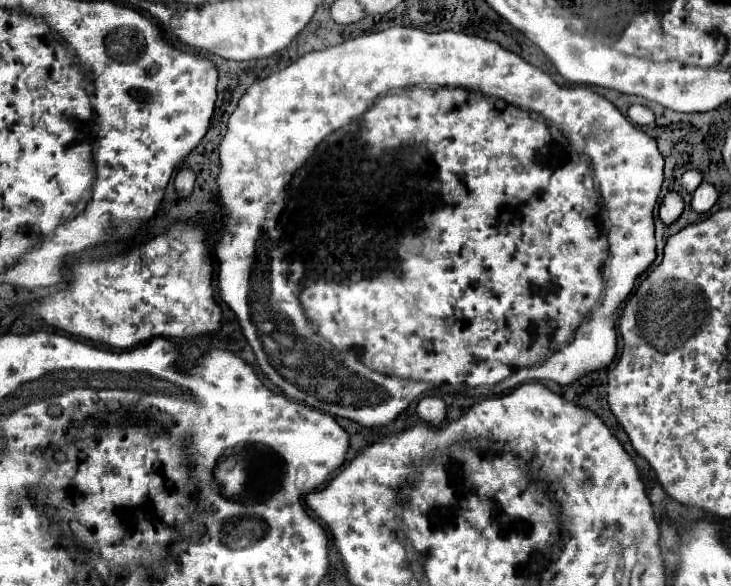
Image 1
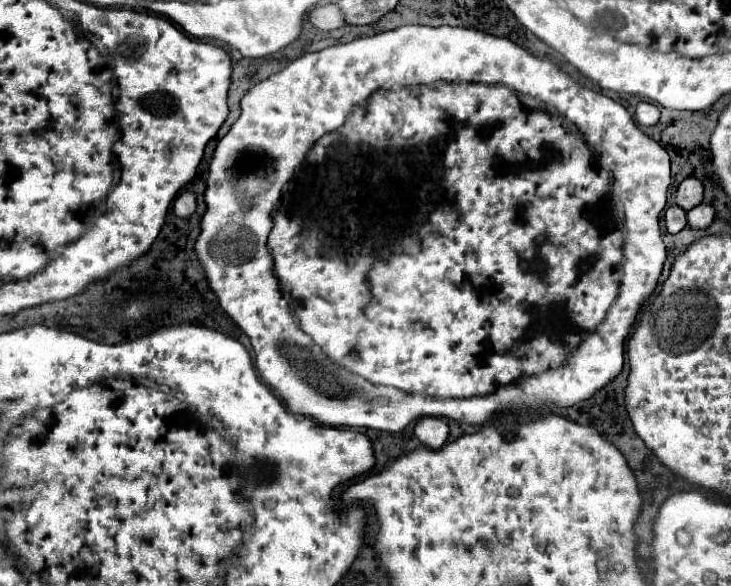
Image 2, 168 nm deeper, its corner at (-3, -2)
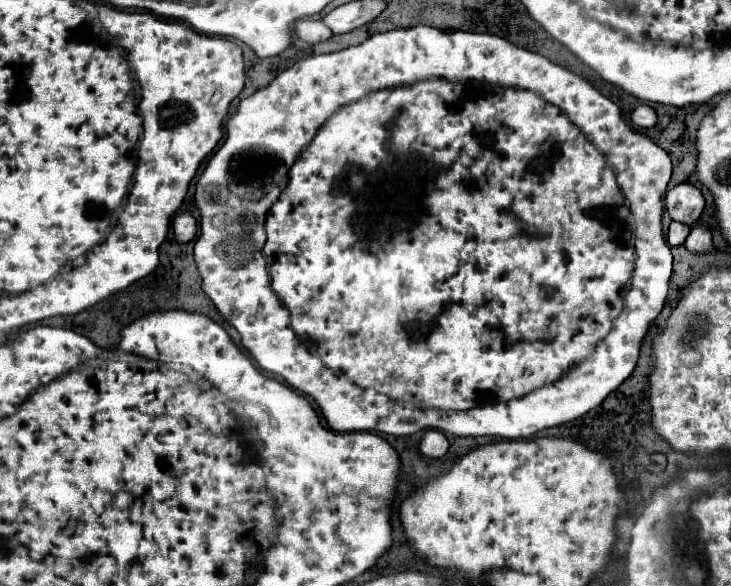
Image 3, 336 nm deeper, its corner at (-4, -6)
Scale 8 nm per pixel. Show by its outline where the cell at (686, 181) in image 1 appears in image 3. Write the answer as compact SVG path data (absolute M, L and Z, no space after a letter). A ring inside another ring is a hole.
M680 183L666 193L664 205L666 205L672 221L694 225L704 209L704 197L702 197L700 189L696 189L694 185Z

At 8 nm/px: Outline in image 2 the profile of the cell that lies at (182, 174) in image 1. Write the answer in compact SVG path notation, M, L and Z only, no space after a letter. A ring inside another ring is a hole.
M191 191L179 193L173 203L173 211L177 217L189 217L195 211L195 195Z

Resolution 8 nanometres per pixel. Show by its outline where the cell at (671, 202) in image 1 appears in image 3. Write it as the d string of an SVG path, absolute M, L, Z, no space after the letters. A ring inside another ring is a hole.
M672 221L672 223L670 223L670 229L668 229L668 245L670 245L670 247L684 245L688 233L690 233L690 227L688 227L688 225Z

